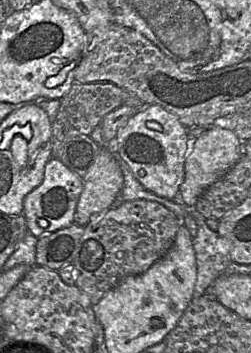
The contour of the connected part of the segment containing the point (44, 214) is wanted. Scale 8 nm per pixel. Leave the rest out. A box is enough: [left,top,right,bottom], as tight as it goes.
[23,158,82,238]

